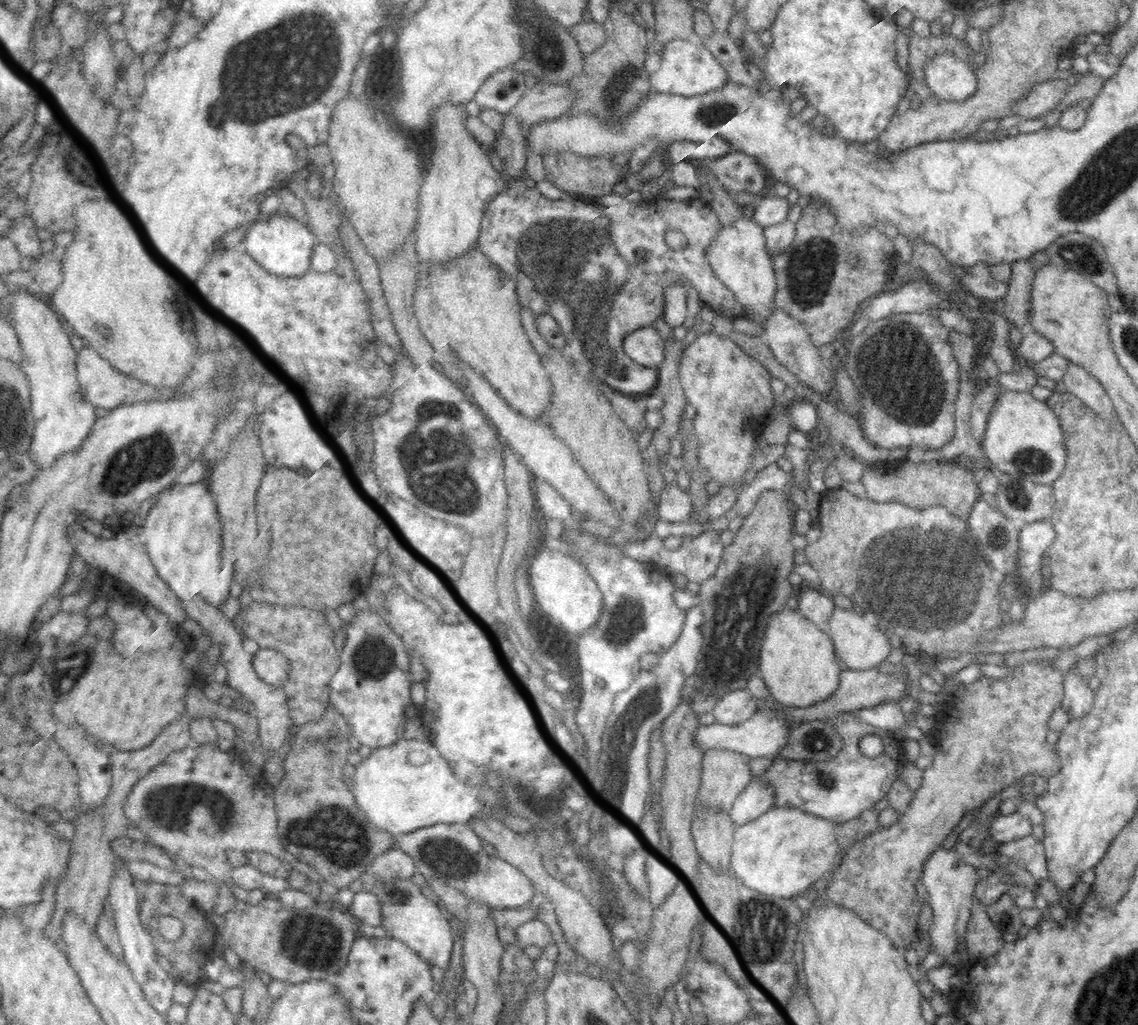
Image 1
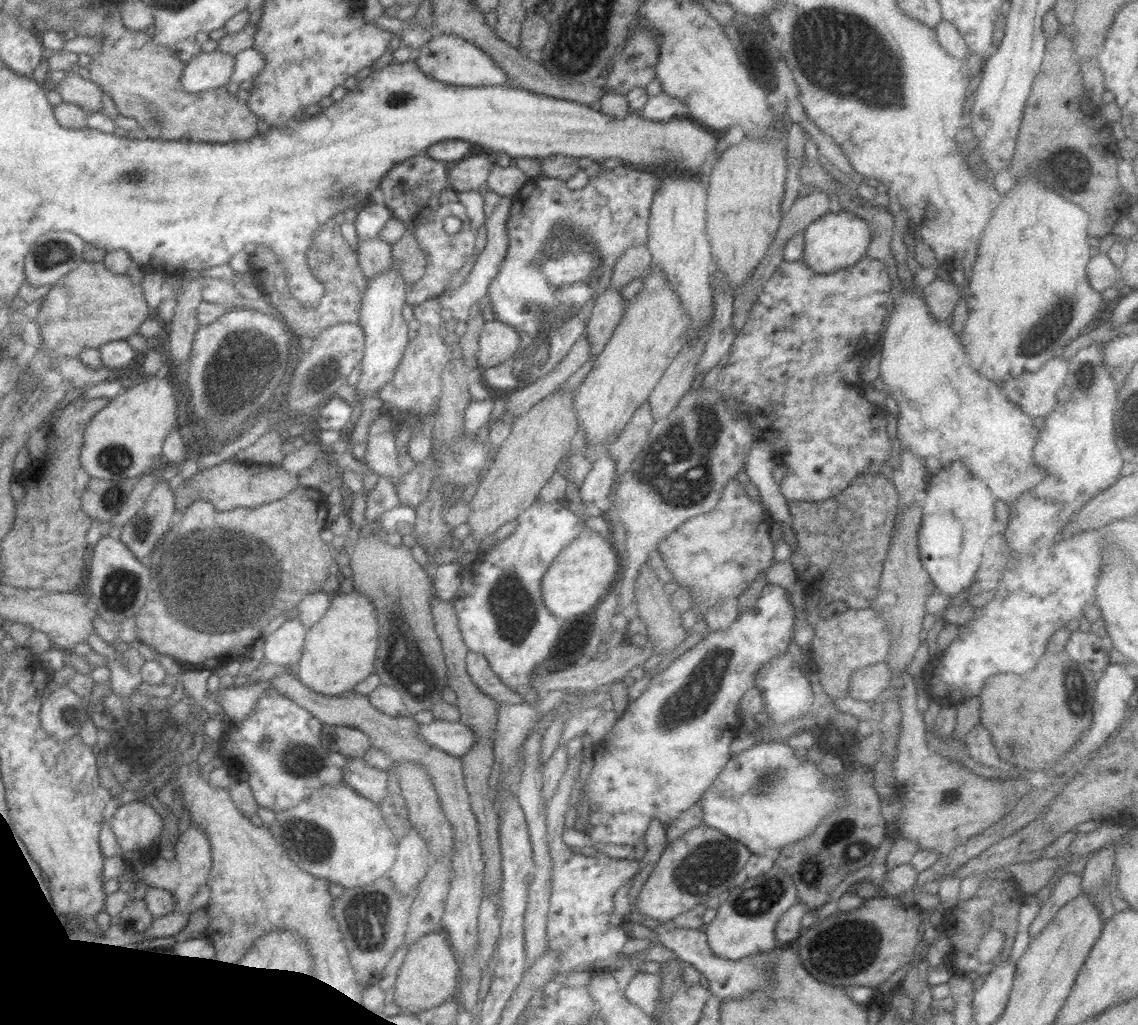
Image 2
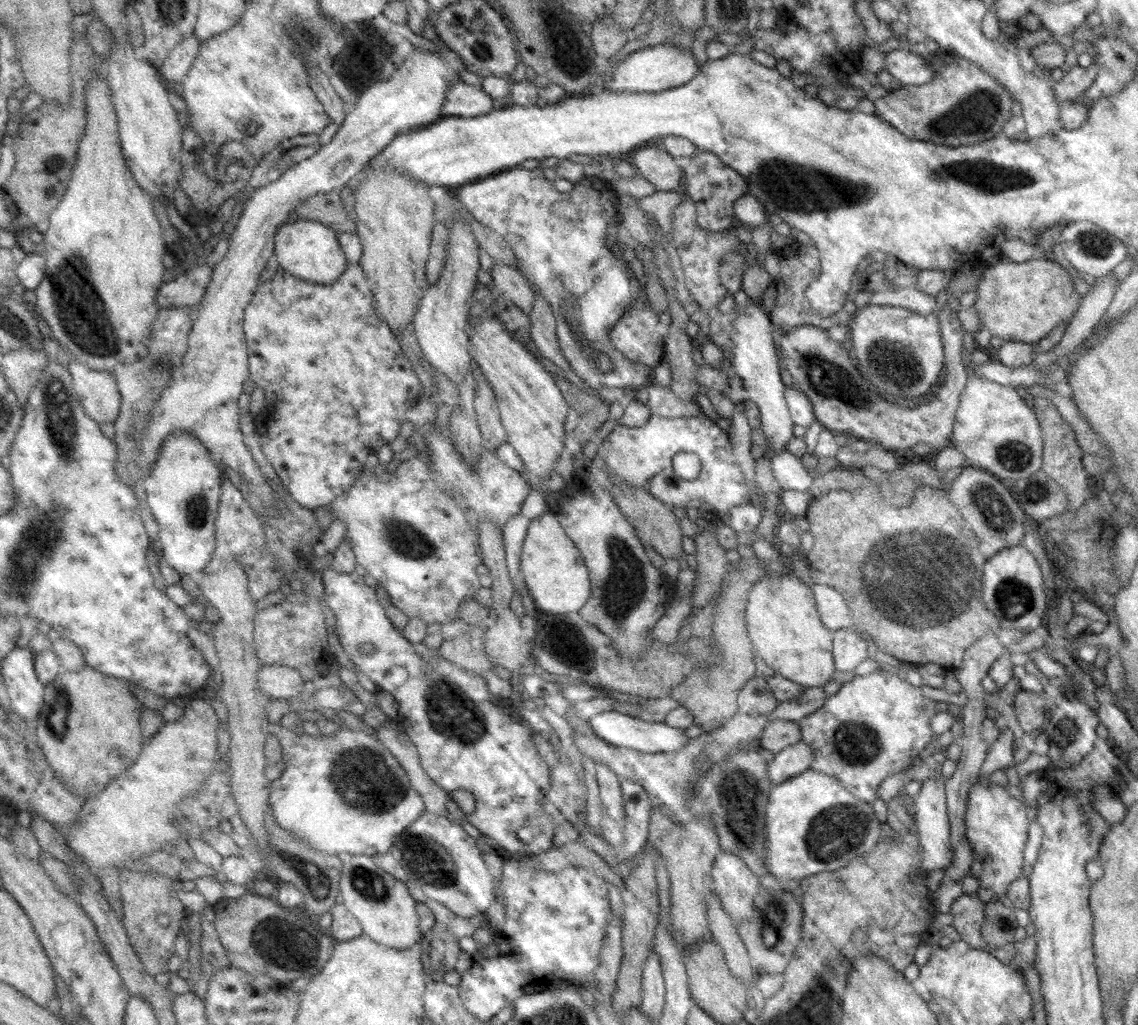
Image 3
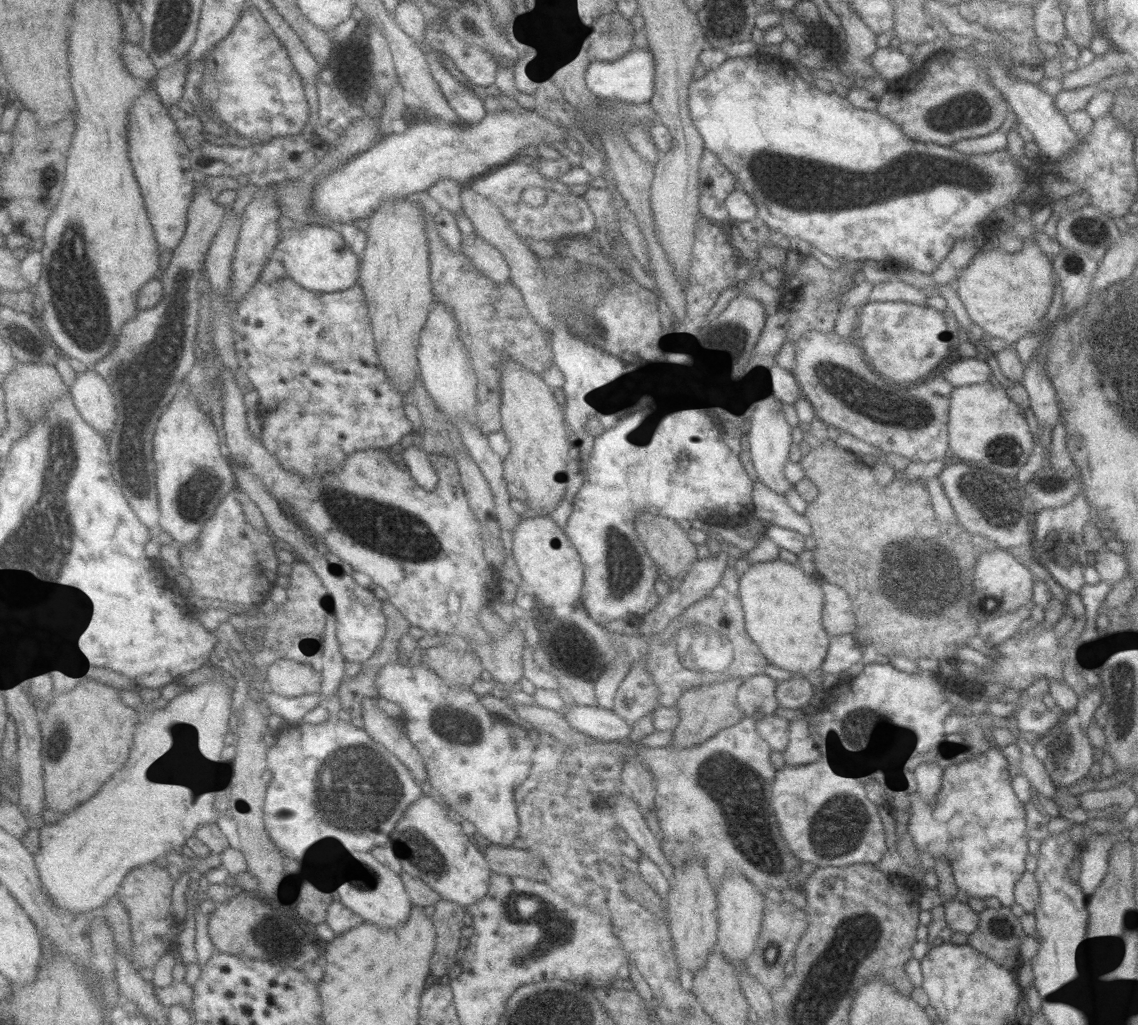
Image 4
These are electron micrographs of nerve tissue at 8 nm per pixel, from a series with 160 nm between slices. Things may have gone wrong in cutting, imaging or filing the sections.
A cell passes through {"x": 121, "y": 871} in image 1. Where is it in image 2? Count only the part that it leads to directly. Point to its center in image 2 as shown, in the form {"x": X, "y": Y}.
{"x": 988, "y": 1002}

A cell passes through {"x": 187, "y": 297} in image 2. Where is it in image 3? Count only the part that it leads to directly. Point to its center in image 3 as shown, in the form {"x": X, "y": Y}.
{"x": 842, "y": 402}

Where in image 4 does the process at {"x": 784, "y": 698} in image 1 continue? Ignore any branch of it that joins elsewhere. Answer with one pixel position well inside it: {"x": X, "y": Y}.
{"x": 782, "y": 606}

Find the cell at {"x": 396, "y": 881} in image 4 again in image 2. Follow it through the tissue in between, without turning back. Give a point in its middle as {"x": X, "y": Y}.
{"x": 747, "y": 923}

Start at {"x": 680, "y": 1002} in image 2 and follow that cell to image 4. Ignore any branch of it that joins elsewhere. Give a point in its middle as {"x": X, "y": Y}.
{"x": 437, "y": 1014}

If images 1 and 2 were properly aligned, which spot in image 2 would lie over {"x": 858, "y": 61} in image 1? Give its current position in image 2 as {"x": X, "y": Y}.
{"x": 283, "y": 64}

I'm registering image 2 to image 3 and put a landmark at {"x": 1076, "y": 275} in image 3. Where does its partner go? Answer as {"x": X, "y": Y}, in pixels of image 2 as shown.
{"x": 61, "y": 275}

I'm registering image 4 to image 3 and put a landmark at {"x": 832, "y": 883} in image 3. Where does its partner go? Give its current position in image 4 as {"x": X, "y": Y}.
{"x": 832, "y": 883}

